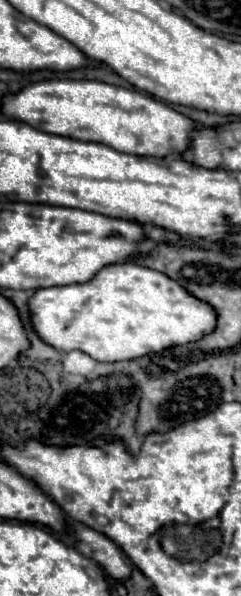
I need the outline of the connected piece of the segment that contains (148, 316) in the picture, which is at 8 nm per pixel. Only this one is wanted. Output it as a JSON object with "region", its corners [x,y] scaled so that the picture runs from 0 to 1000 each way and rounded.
{"region":[[[556,440],[448,443],[349,477],[166,483],[116,500],[116,517],[133,530],[133,550],[191,577],[224,581],[249,591],[332,587],[407,607],[548,604],[622,591],[664,591],[722,577],[772,577],[838,567],[846,560],[888,554],[896,544],[896,527],[855,507],[788,497],[739,473],[705,470],[689,460],[639,456],[631,450],[573,446]]]}

